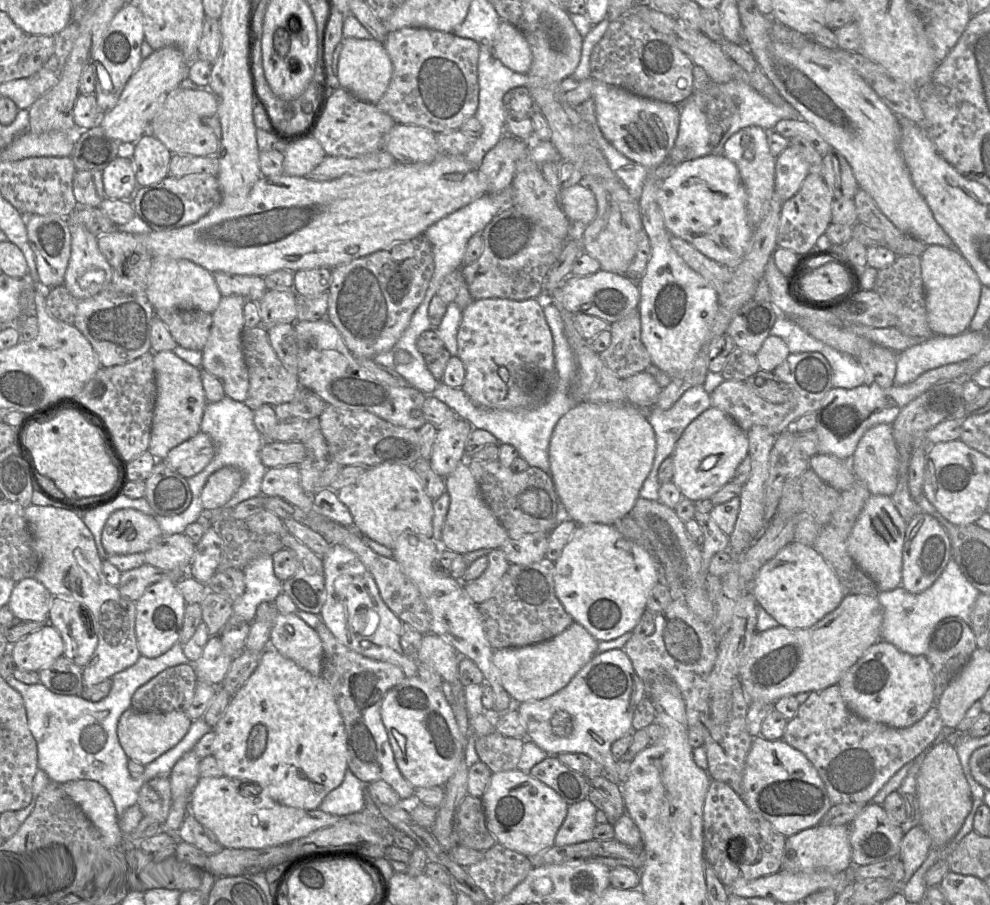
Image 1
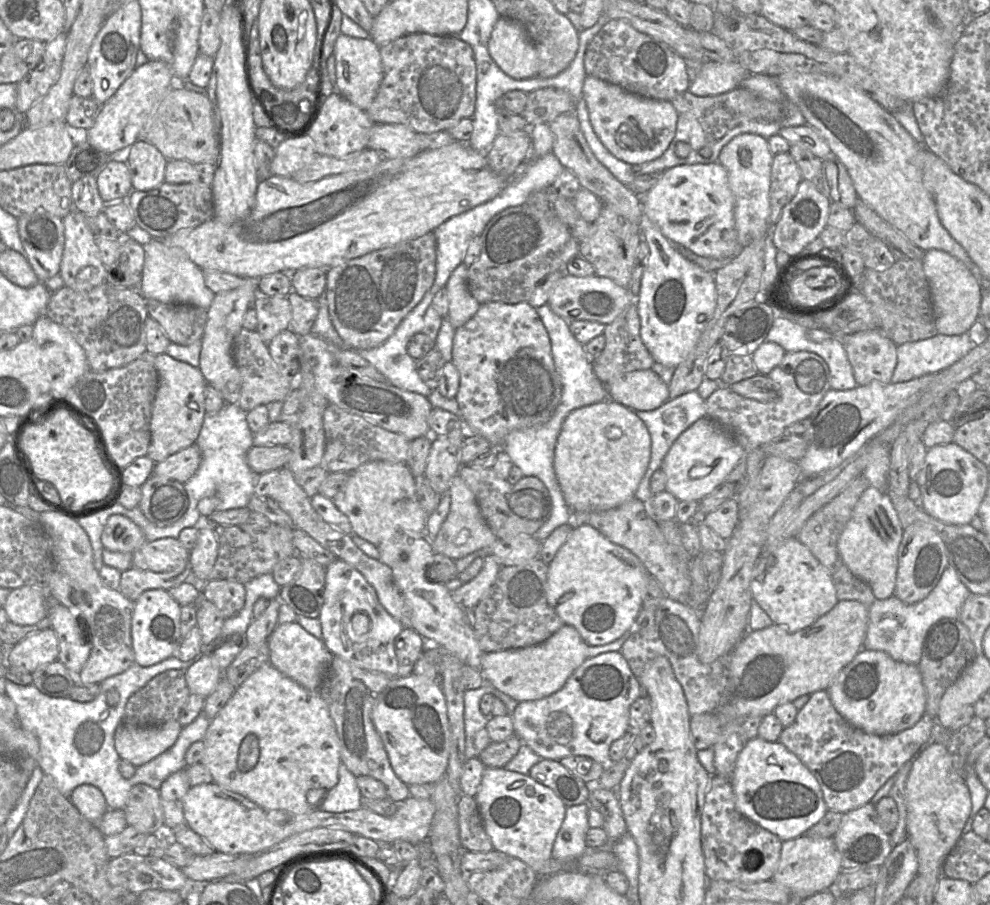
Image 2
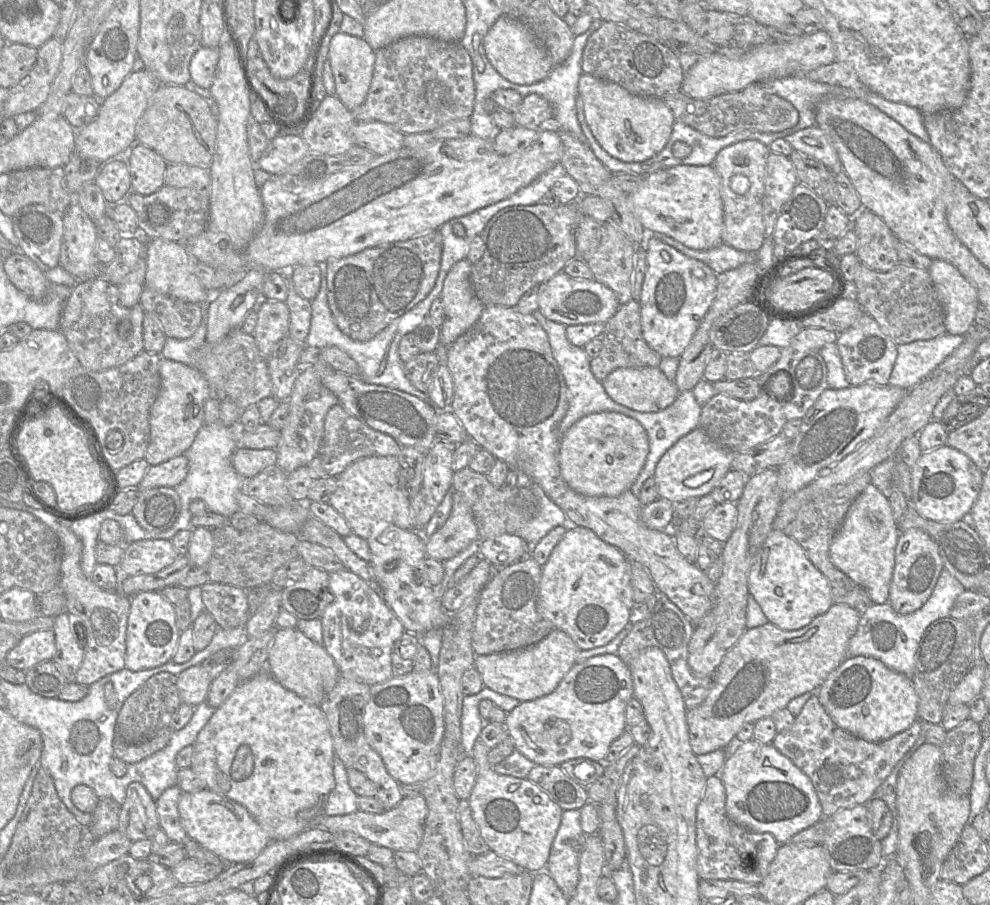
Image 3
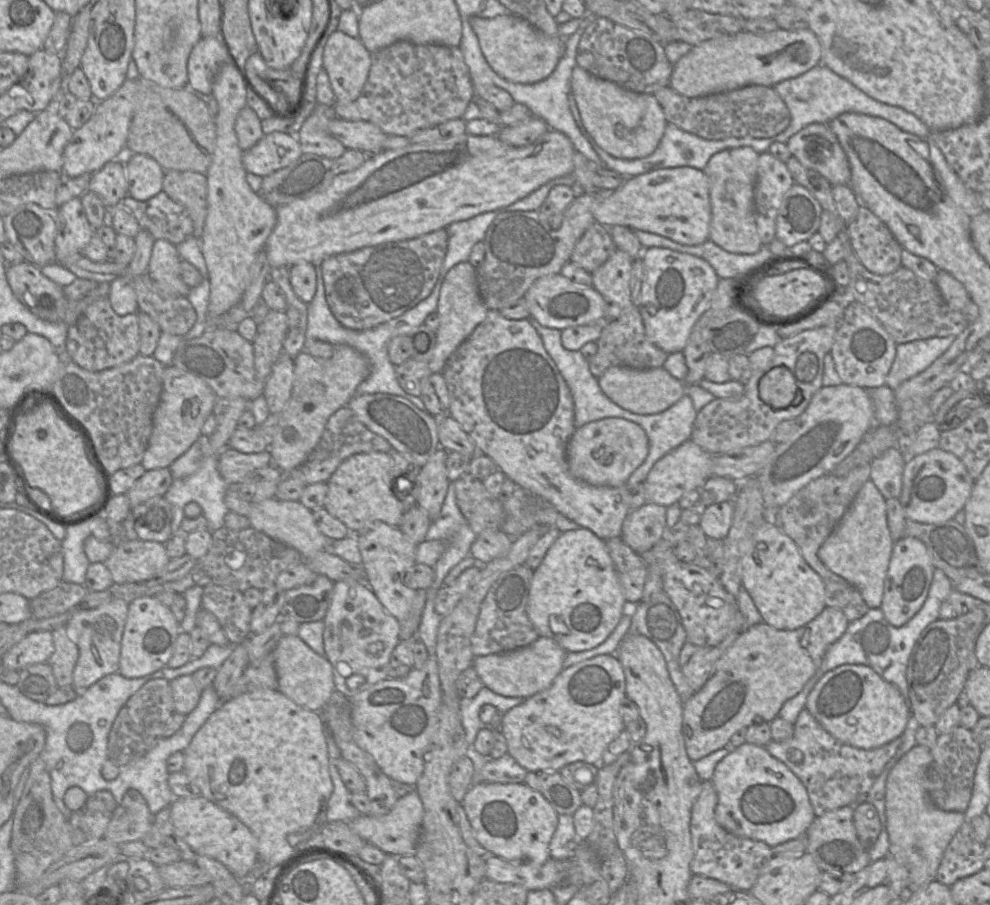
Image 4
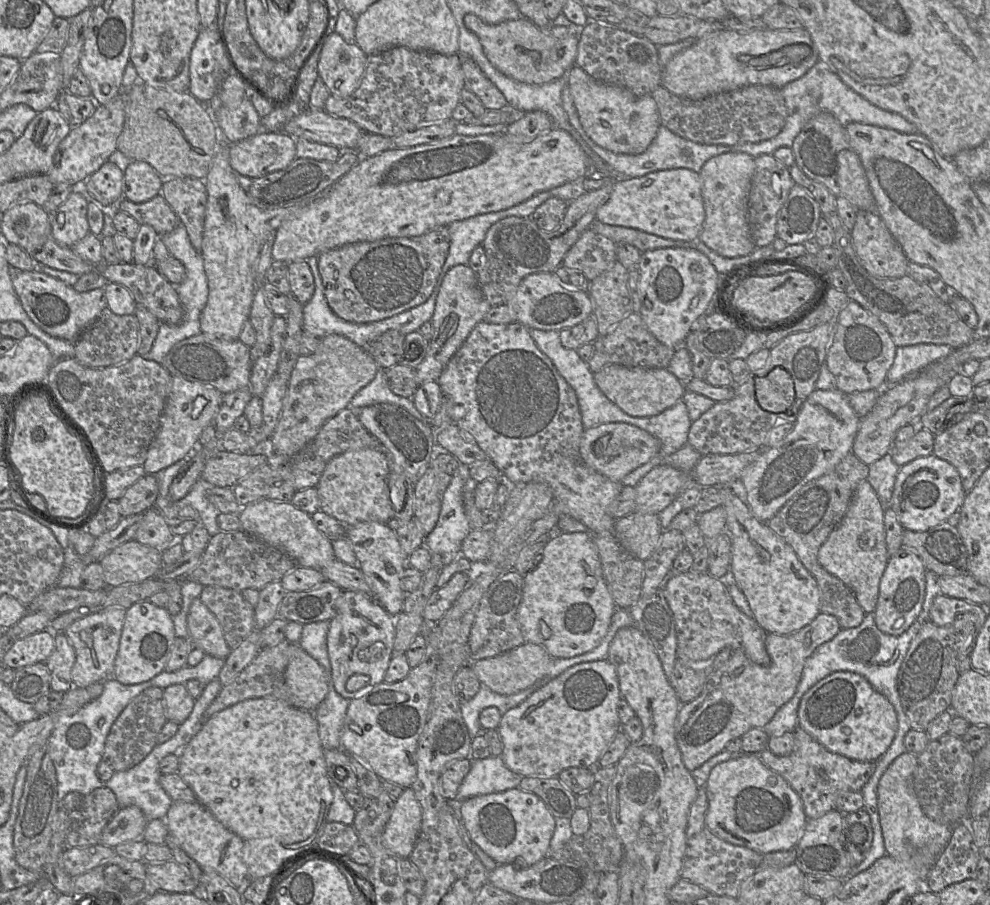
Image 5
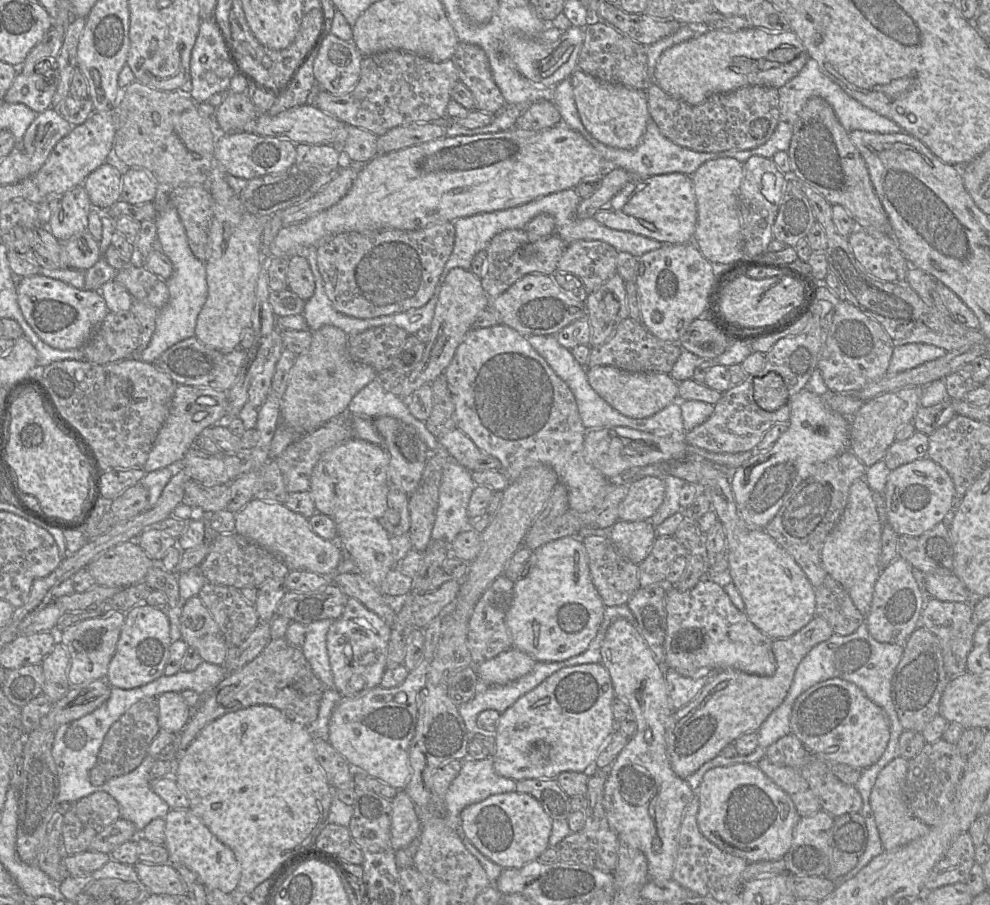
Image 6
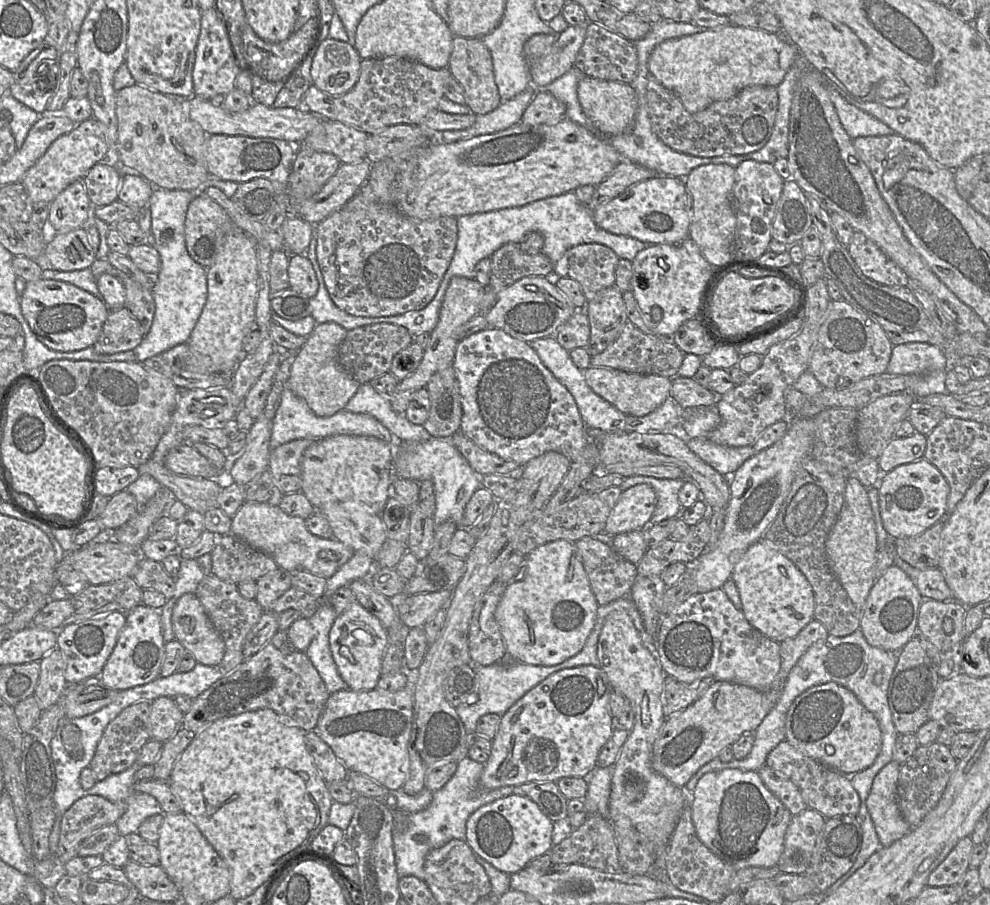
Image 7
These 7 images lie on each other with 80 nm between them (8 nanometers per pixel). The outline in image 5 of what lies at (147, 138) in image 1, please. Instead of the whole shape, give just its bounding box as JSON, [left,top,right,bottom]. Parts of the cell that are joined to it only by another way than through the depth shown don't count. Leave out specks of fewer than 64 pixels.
[123,162,164,203]

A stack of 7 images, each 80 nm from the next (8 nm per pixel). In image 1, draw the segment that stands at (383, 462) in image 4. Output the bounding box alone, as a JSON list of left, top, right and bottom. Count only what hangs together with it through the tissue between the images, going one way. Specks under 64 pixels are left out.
[336,464,433,550]

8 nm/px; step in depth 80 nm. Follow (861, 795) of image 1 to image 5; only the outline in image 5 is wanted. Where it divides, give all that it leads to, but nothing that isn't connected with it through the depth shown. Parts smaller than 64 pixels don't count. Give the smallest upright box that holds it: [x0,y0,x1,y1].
[759,727,876,820]

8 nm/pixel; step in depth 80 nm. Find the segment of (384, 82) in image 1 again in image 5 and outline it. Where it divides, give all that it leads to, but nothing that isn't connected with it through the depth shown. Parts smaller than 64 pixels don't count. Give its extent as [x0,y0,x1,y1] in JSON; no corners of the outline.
[318,32,368,97]

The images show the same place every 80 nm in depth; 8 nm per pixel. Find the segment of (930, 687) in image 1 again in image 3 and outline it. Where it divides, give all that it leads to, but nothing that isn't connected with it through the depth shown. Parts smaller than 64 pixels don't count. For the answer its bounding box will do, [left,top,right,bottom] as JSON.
[816,656,918,742]

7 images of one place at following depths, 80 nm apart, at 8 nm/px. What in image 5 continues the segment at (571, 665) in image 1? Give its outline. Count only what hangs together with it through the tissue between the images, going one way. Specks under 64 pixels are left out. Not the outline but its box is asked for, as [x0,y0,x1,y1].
[472,643,553,695]

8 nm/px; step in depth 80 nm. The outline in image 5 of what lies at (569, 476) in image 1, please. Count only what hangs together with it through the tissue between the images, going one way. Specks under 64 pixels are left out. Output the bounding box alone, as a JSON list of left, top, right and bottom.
[579,422,660,482]

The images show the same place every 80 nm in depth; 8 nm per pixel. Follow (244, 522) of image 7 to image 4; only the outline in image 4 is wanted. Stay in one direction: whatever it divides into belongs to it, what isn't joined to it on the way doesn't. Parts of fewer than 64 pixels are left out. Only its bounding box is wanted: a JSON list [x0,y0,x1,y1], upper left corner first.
[247,498,331,560]

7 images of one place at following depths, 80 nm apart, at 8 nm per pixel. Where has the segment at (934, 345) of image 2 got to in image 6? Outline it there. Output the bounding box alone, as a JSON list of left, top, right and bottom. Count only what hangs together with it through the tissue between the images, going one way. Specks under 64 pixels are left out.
[887,343,948,375]

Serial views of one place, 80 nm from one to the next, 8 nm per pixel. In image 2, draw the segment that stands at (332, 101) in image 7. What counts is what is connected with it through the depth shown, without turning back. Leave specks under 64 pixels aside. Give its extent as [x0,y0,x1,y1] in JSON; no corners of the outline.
[366,33,476,133]

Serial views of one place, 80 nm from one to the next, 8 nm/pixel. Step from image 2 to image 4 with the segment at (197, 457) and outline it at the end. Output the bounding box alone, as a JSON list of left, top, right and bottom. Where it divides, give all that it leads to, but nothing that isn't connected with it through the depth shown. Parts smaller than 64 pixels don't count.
[126,467,171,509]

